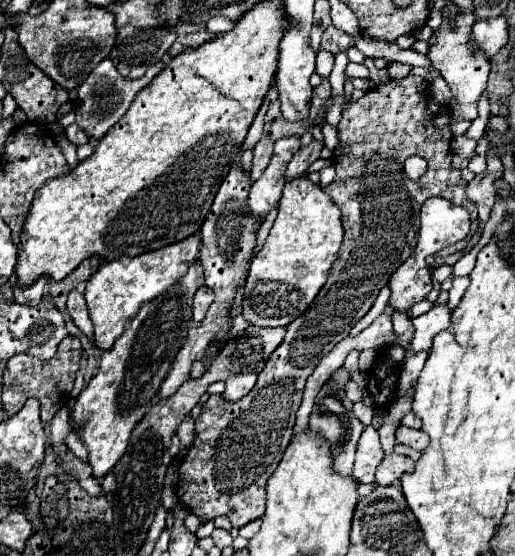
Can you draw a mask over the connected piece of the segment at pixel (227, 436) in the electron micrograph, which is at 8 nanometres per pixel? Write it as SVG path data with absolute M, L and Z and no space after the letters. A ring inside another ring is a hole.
M408 74L400 82L388 82L384 86L378 86L374 90L368 90L360 100L352 100L350 104L342 106L342 120L338 124L340 132L340 144L334 150L334 166L336 166L336 178L330 186L324 188L324 192L334 200L334 204L342 210L342 226L346 230L344 242L340 246L338 258L332 264L332 270L328 274L326 284L314 298L312 306L296 318L292 324L288 324L288 332L284 342L272 352L272 358L268 358L264 370L258 374L256 386L250 390L248 396L244 396L238 402L226 402L222 396L214 394L210 396L196 422L196 436L192 446L188 448L182 468L178 468L178 482L176 492L182 506L186 506L190 512L194 512L200 522L212 520L216 516L226 516L232 526L242 528L244 524L260 518L266 508L266 482L276 470L278 462L282 460L282 454L292 438L292 426L296 418L296 410L302 402L302 390L306 384L306 378L312 374L312 370L318 366L318 360L324 358L342 338L346 338L352 330L352 326L370 310L374 304L378 292L386 282L390 280L392 272L408 258L408 254L414 250L418 242L418 214L420 206L432 198L432 196L444 196L452 204L458 204L468 210L470 214L470 232L464 240L456 242L456 252L460 252L470 241L478 227L478 212L476 206L466 198L464 186L466 180L462 180L460 172L450 166L452 158L452 132L450 132L450 112L446 106L438 106L430 100L428 84L414 74ZM408 156L422 156L428 160L428 170L424 178L418 182L408 180L404 174L404 158Z

